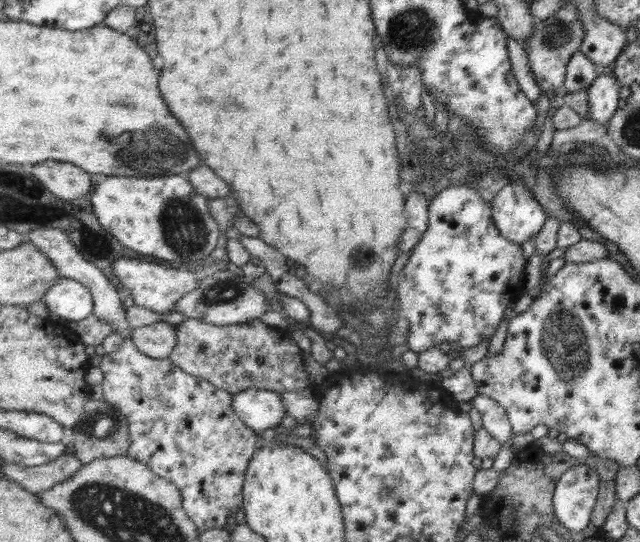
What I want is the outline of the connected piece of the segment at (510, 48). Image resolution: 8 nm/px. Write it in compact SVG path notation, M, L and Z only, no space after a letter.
M508 35L505 37L505 46L514 81L516 81L520 91L530 101L536 101L540 93L544 91L540 89L534 81L526 58L526 50L523 49L520 42L517 42L512 36Z

